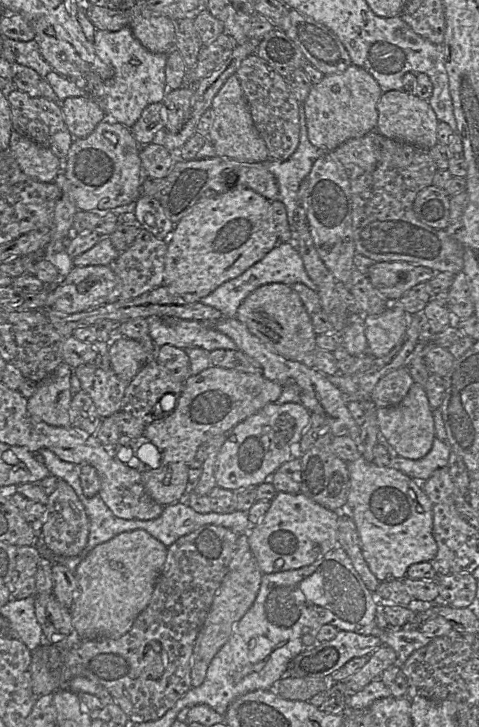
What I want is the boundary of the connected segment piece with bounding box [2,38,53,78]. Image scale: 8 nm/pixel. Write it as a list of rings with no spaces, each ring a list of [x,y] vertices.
[[[4,38],[2,43],[2,57],[11,64],[19,63],[35,70],[42,78],[53,71],[51,65],[42,57],[37,42],[19,41]]]

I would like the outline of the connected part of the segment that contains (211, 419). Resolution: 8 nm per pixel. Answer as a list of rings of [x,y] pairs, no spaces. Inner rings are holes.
[[[209,366],[197,375],[190,375],[172,411],[146,425],[144,437],[158,449],[160,465],[141,473],[146,492],[165,507],[179,502],[191,488],[188,482],[189,466],[198,447],[212,438],[229,434],[241,421],[255,414],[268,403],[275,403],[283,390],[282,385],[262,374],[249,374],[233,369]]]

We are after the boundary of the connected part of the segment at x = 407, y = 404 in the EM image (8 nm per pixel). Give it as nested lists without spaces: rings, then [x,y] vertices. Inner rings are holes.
[[[414,383],[398,405],[376,409],[379,431],[398,456],[419,460],[429,453],[436,438],[432,411],[423,386]]]

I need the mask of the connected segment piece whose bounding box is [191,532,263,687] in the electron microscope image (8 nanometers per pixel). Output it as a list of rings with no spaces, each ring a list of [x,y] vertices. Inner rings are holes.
[[[248,532],[240,534],[228,571],[213,599],[209,612],[194,642],[191,659],[192,687],[198,687],[202,684],[211,660],[228,641],[236,624],[253,605],[260,588],[262,574],[250,548]]]

